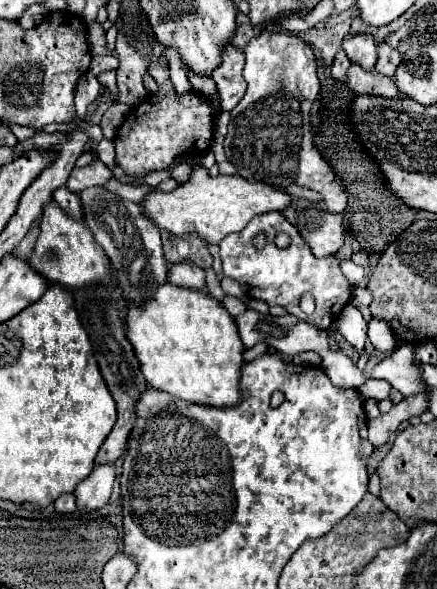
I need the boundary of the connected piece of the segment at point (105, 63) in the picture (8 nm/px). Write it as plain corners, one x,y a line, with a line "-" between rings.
93,54
91,68
89,68
89,72
91,72
91,74
99,74
99,72
103,72
103,70
111,70
111,68
117,68
117,58

